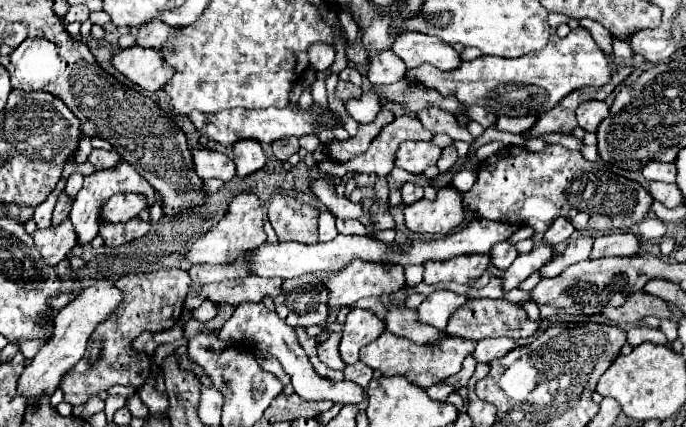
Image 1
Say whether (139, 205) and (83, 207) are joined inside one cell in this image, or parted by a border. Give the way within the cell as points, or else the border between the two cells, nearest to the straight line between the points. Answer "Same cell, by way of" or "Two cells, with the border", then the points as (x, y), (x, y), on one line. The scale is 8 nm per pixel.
Two cells, with the border (100, 220), (102, 206), (105, 205), (105, 203), (111, 197), (114, 197), (116, 194), (142, 193), (142, 196), (146, 196), (146, 200), (148, 202)

